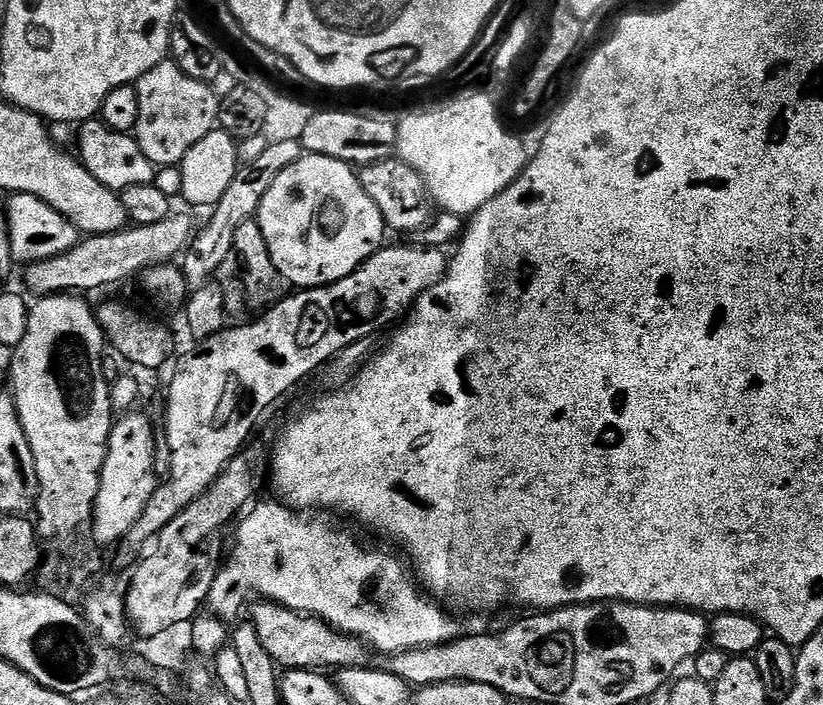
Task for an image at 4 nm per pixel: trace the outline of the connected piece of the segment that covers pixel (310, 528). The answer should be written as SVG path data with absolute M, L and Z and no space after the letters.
M279 502L271 503L257 503L249 507L235 525L236 541L233 544L231 541L230 551L216 573L214 586L210 586L206 601L207 611L217 620L231 622L244 603L247 605L253 598L259 598L264 602L280 604L291 612L301 612L323 620L337 632L354 636L369 649L377 648L383 654L447 644L461 635L462 629L447 616L449 613L433 597L422 591L409 565L399 555L396 557L392 552L371 548L344 528L332 528L327 515L309 514L304 510L287 508Z

